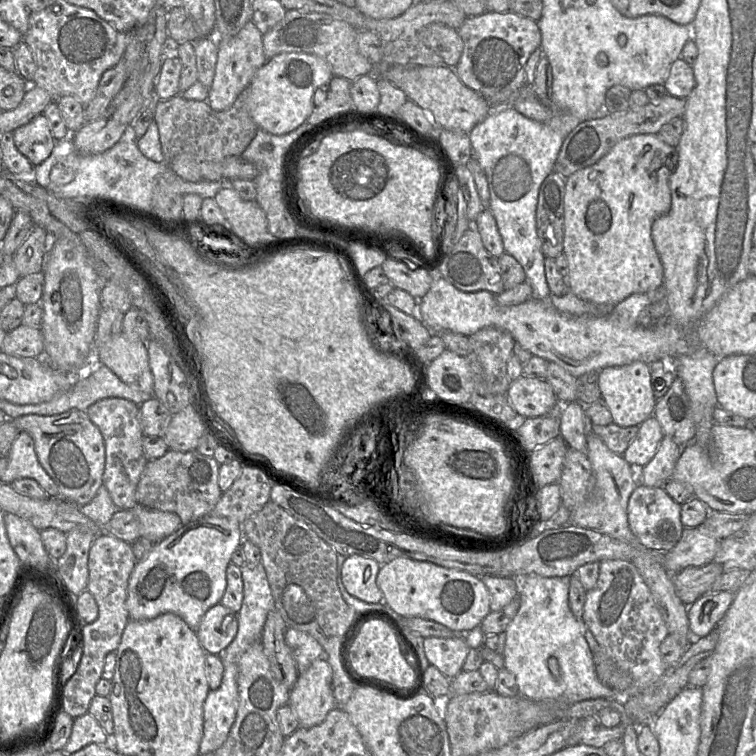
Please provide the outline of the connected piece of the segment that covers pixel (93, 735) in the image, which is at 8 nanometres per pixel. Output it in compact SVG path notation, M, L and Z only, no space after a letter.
M89 712L74 718L72 733L63 748L65 754L72 754L91 744L108 743L108 735Z

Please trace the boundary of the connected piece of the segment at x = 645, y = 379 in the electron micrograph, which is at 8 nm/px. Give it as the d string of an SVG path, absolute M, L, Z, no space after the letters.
M634 361L623 366L611 366L598 372L601 399L611 412L613 423L621 427L639 426L654 413L656 398L652 390L650 365Z

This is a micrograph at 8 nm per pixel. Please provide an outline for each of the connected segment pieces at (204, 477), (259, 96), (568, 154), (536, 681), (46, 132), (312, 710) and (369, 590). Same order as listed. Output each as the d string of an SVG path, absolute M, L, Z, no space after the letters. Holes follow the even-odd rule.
M169 449L162 457L147 461L136 488L136 501L149 509L177 514L183 525L196 521L211 513L223 493L218 481L219 467L220 464L213 456L203 455L197 450L174 451Z
M306 53L275 55L257 70L250 81L248 111L258 126L273 135L285 135L303 125L314 107L316 90L328 85L333 77L330 66L321 58Z
M667 95L660 101L650 101L639 109L625 113L606 114L580 123L564 140L554 171L567 179L580 169L592 166L602 159L611 148L624 138L637 134L658 134L663 125L672 119L683 117L686 101Z
M535 573L510 576L516 583L519 609L506 627L506 644L503 652L505 668L514 674L519 695L533 701L555 701L572 705L584 700L604 698L621 699L621 695L602 684L596 674L592 651L582 634L579 619L571 612L568 593L570 576L543 577ZM553 657L560 665L560 678L555 678L548 668L548 660Z
M43 113L14 130L13 135L17 149L34 167L39 166L51 155L56 144L48 119Z
M324 656L314 660L305 672L299 674L290 690L288 704L297 715L301 728L321 724L336 707L332 675L332 668Z
M360 555L345 558L342 566L342 583L346 591L365 603L379 603L383 594L376 585L380 565L373 559Z

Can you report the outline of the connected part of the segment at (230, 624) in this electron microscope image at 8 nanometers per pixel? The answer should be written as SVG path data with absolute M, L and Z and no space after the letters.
M217 603L206 611L196 634L206 653L219 655L233 641L237 630L237 613Z

